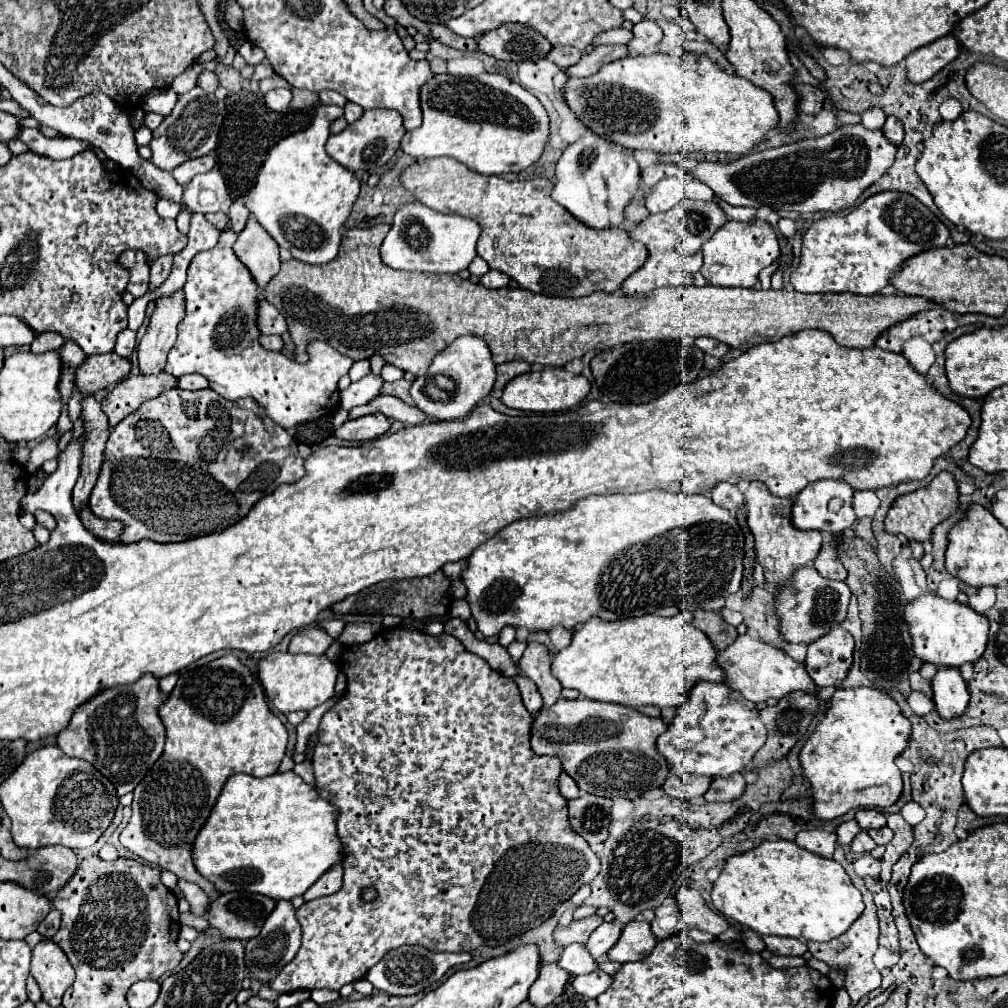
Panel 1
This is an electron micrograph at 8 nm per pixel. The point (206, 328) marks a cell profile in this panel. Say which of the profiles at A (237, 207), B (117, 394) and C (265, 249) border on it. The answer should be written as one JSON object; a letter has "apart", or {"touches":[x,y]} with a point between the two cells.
{"A":{"touches":[233,229]},"B":{"touches":[170,373]},"C":{"touches":[245,264]}}

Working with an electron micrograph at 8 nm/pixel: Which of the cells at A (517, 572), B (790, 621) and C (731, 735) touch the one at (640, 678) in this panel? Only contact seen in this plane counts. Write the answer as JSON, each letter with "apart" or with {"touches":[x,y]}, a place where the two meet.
{"A":{"touches":[613,620]},"B":"apart","C":{"touches":[697,683]}}

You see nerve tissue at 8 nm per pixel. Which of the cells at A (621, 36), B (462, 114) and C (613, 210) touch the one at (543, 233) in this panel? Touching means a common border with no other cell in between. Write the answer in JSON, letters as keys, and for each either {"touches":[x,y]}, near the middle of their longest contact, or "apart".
{"A":"apart","B":{"touches":[461,163]},"C":{"touches":[576,217]}}

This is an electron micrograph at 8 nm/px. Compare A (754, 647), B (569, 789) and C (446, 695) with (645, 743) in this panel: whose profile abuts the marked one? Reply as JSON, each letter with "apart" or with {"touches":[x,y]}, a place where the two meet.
{"A":"apart","B":{"touches":[573,779]},"C":{"touches":[545,754]}}

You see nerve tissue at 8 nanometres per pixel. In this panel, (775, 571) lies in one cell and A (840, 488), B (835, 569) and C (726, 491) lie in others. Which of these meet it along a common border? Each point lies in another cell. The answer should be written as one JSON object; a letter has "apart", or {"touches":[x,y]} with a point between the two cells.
{"A":{"touches":[802,529]},"B":{"touches":[819,552]},"C":{"touches":[744,498]}}

